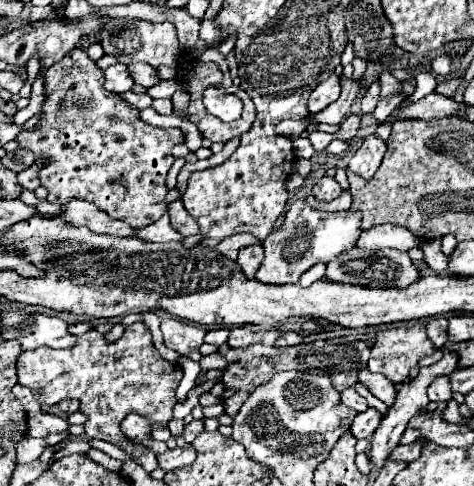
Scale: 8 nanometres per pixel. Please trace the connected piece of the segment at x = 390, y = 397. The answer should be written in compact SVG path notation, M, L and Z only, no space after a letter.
M366 366L360 370L360 382L378 398L382 400L386 406L394 404L396 398L396 388L394 384L384 376L384 374L374 374L370 372Z

